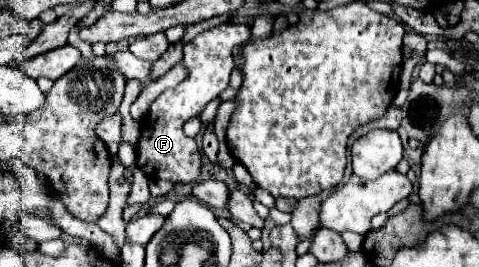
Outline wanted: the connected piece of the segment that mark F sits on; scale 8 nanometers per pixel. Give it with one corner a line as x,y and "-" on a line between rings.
220,23
208,31
198,33
192,41
184,45
184,57
182,63
188,69
188,77
178,83
172,89
166,89
160,93
152,105
148,115
144,117
142,135
136,145
136,165
142,169
148,177
154,179
166,179
172,183
180,181
196,181
200,175
200,153
194,143
194,139
186,137
182,131
184,121
190,117
200,115
204,105
218,97
220,91
228,87
230,73
234,69
232,61
232,49
242,45
250,39
250,25
246,23

